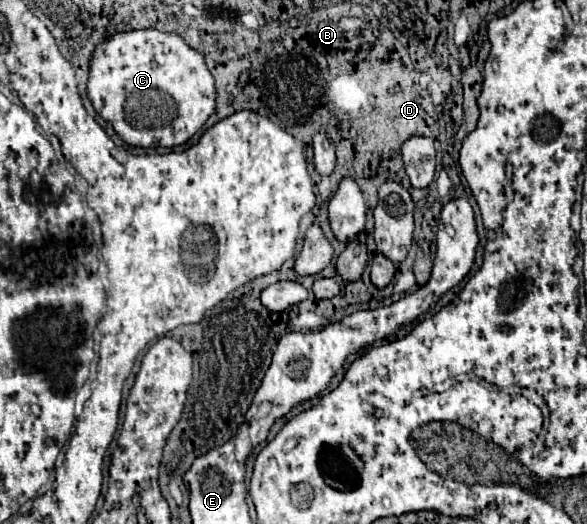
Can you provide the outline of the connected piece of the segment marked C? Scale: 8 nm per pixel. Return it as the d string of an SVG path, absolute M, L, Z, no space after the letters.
M152 28L114 34L96 46L90 60L88 98L94 110L112 124L126 144L138 148L174 148L188 142L206 124L216 106L216 88L200 52L186 46L178 34L164 34Z

